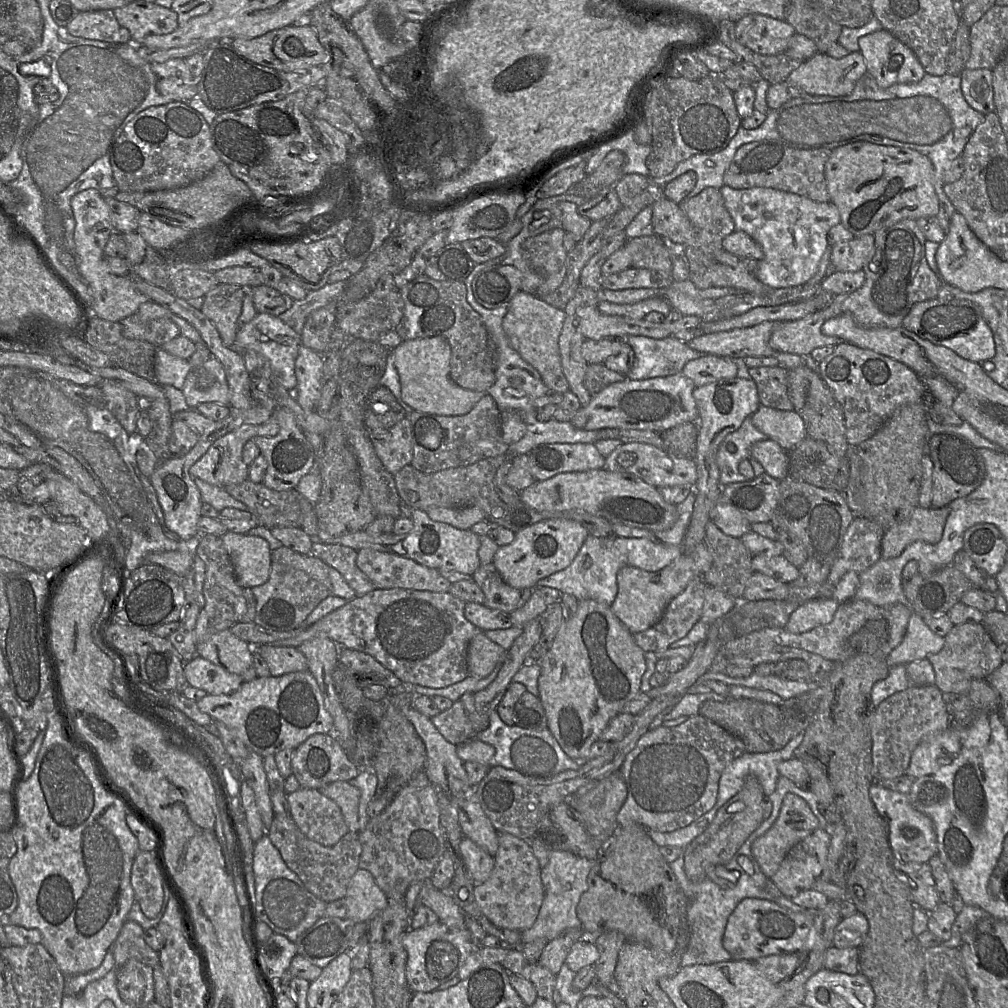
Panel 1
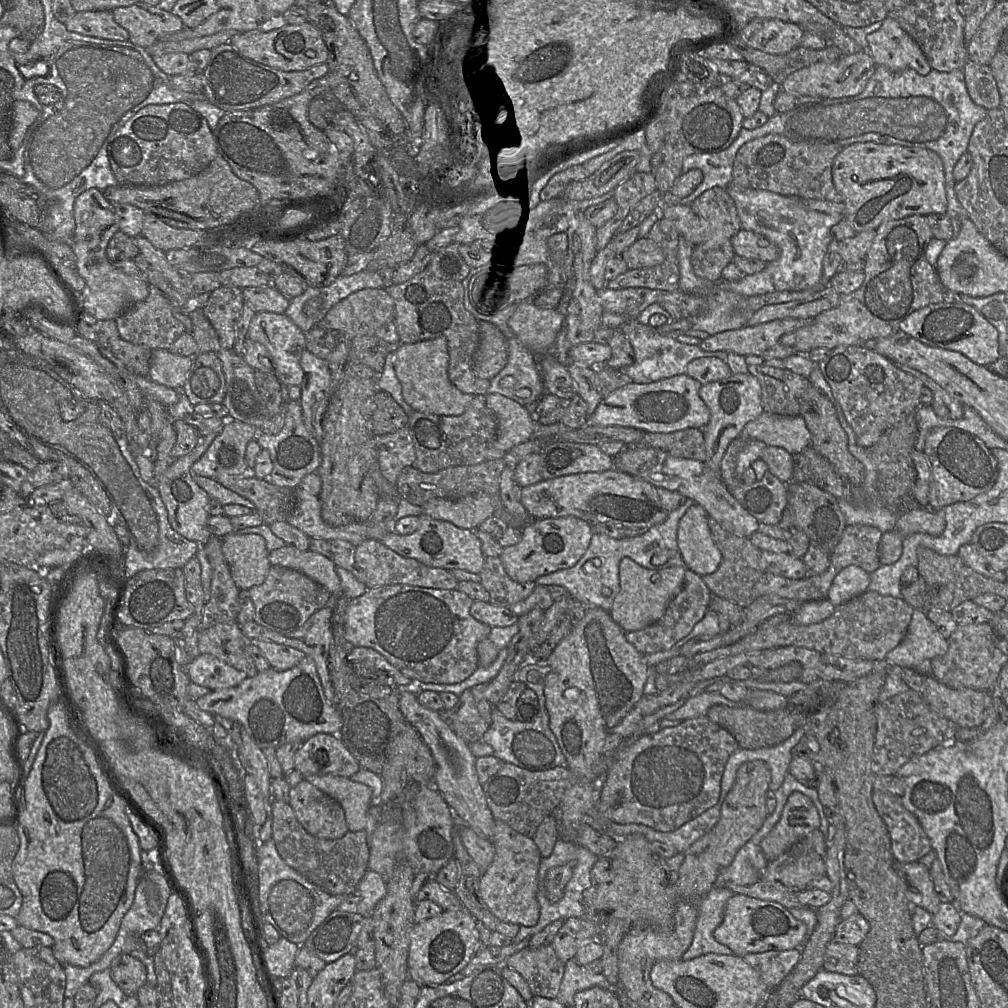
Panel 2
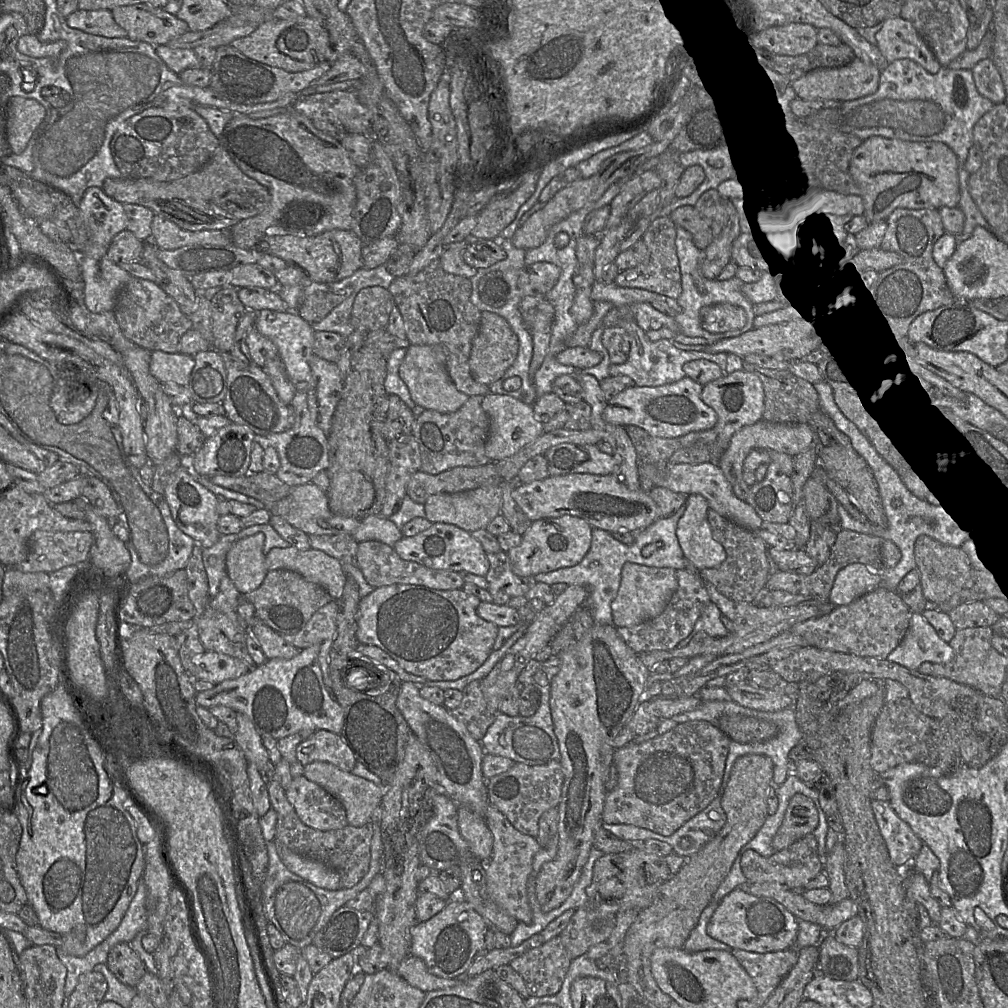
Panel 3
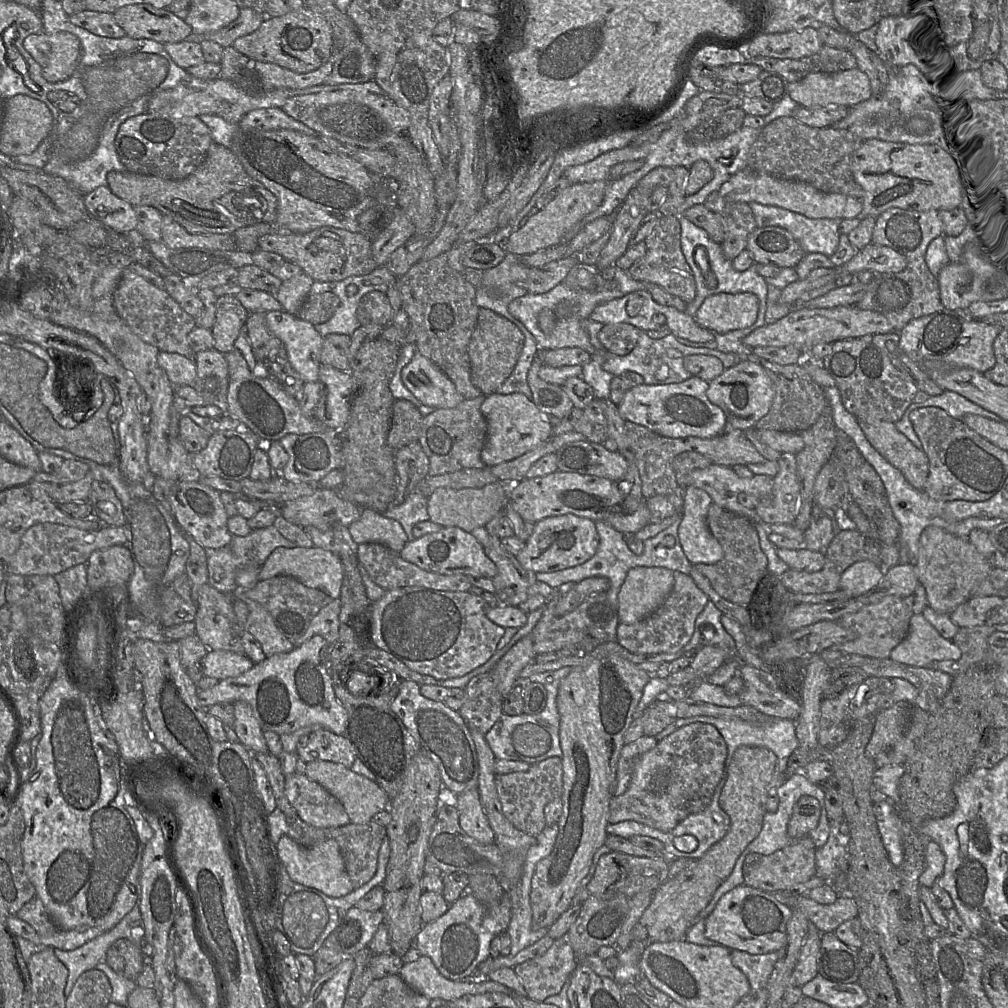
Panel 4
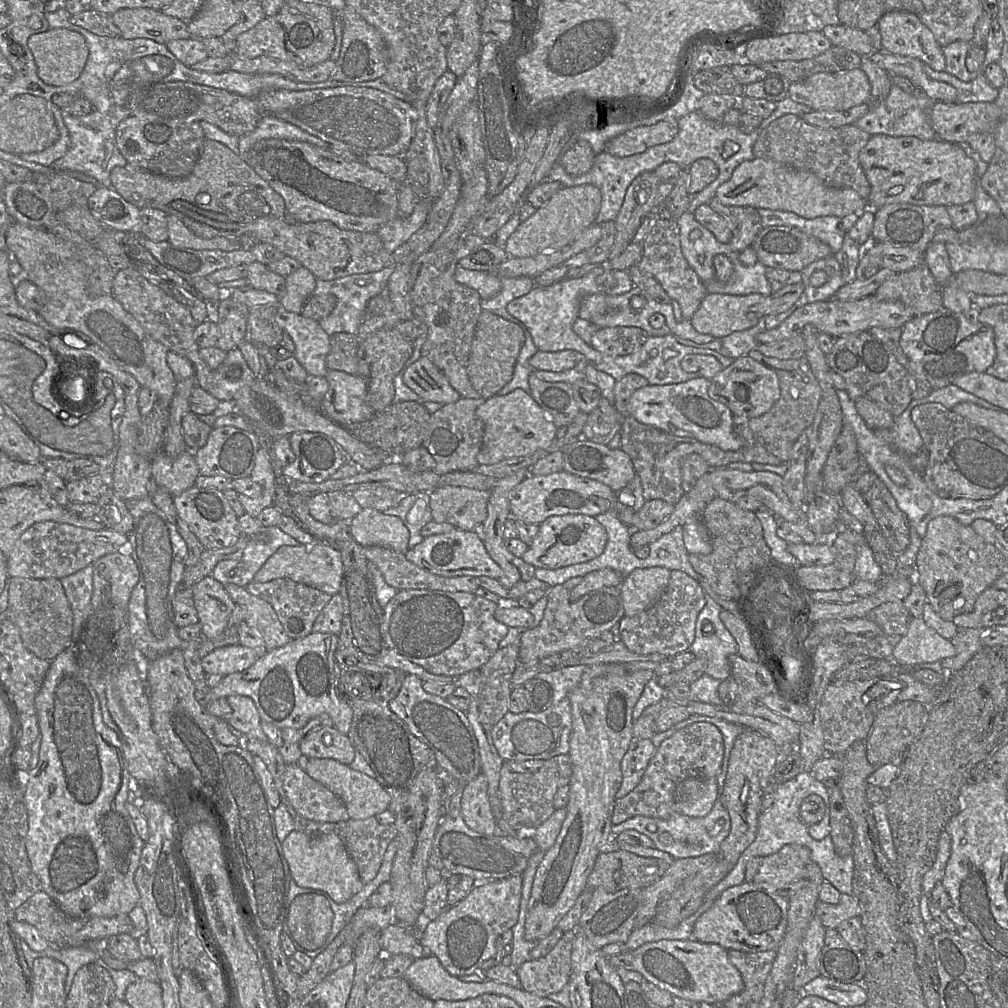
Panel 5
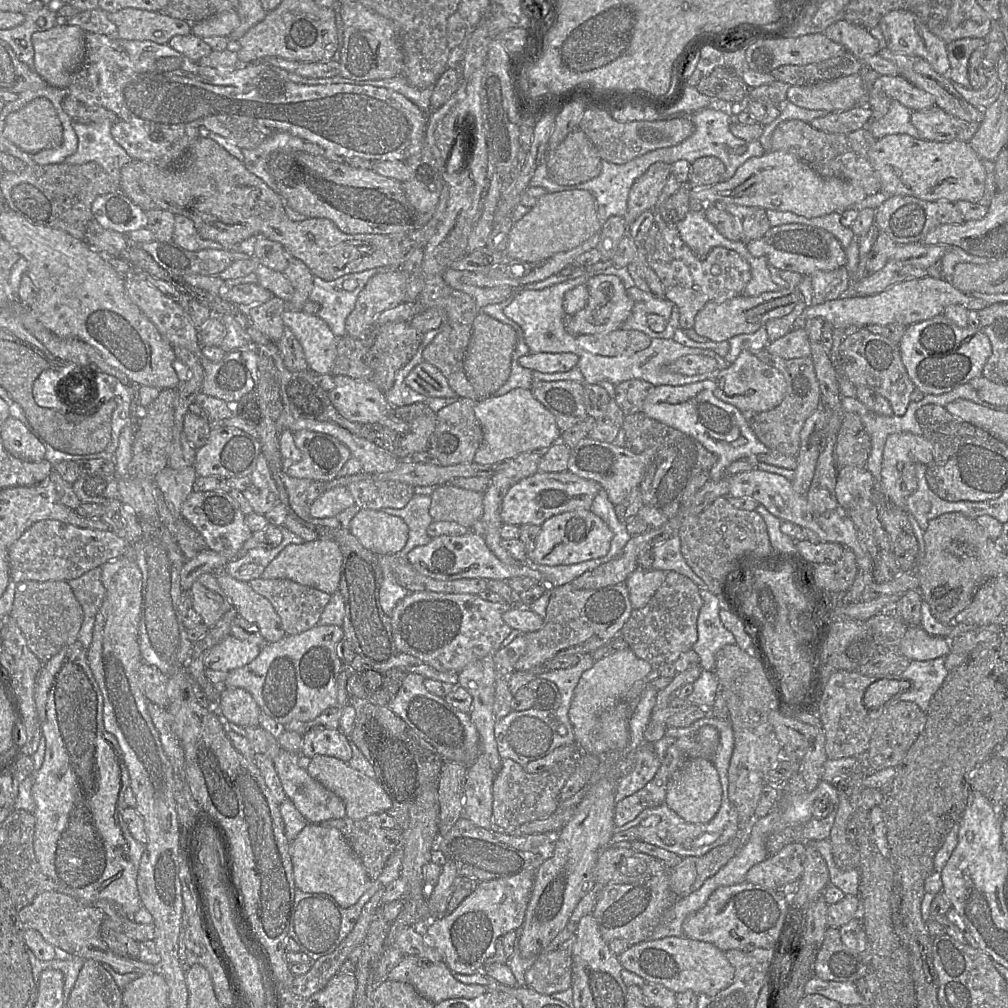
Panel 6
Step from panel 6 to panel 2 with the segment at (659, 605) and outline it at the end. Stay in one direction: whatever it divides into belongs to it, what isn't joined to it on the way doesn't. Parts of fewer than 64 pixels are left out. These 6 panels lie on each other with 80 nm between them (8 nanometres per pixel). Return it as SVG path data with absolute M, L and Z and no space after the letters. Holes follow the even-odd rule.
M686 569L684 586L680 593L668 604L663 616L653 624L637 631L625 633L626 640L631 643L641 654L652 654L666 651L688 635L709 609L712 594L697 573Z

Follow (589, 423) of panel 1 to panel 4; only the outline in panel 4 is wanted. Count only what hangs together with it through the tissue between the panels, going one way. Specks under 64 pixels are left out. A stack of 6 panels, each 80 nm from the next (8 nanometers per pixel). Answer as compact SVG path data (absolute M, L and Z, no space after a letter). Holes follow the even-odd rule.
M694 376L681 383L638 385L625 393L617 405L618 412L625 421L645 426L661 436L712 438L726 430L727 421L723 411L708 400L708 387L709 382Z

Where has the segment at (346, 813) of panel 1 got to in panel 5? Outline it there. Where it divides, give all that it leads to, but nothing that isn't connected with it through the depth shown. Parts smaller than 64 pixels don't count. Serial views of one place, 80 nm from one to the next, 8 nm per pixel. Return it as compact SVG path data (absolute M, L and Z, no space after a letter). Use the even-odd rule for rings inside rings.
M310 758L305 771L311 778L324 785L343 801L350 819L364 820L389 809L390 796L376 779L370 778L337 760Z

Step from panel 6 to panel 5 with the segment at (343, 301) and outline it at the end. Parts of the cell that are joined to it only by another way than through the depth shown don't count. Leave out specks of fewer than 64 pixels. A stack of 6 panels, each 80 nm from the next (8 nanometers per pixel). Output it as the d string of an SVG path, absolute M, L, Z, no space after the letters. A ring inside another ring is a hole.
M385 267L379 271L368 273L351 274L329 281L316 279L313 295L332 294L336 297L336 304L331 313L319 320L322 329L330 336L341 332L356 334L360 323L365 318L365 308L369 299L386 289L387 281L391 277L394 267Z

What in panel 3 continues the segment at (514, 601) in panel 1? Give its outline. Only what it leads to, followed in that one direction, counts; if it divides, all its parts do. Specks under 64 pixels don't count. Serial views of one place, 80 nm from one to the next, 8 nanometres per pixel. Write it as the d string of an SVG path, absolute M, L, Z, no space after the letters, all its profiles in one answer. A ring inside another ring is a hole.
M506 552L486 553L490 568L485 578L493 603L504 605L514 597L524 596L536 584L534 576L517 576Z

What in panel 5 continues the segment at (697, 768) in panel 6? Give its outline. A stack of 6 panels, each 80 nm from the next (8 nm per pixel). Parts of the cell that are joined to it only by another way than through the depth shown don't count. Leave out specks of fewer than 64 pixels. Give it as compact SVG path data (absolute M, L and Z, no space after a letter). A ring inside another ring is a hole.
M687 778L676 790L676 812L694 818L705 817L712 810L717 797L716 778Z

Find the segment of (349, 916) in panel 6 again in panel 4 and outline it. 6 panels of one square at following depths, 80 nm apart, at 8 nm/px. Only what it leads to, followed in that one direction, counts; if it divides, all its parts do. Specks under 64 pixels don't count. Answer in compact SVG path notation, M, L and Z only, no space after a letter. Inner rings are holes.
M385 838L378 852L378 865L374 877L363 886L349 894L332 898L316 890L305 891L307 886L292 881L284 865L280 865L278 878L278 900L276 900L275 929L283 933L288 940L293 954L313 956L322 946L326 938L338 926L346 912L354 907L372 888L382 885L386 876L386 867L390 857L390 844Z

